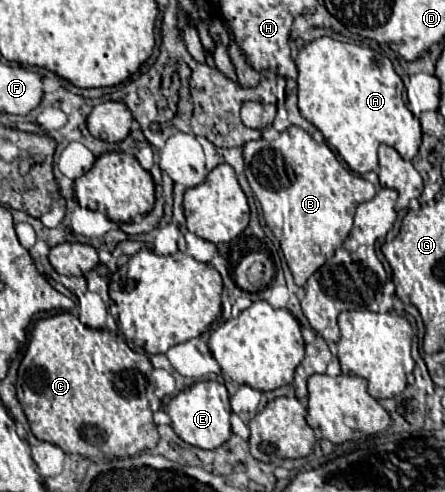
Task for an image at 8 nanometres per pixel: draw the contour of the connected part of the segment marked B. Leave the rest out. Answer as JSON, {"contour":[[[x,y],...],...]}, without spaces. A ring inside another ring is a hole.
{"contour":[[[288,126],[272,142],[264,138],[246,142],[244,162],[250,188],[262,204],[268,228],[280,242],[294,282],[304,286],[350,234],[356,206],[370,200],[376,188],[346,170],[326,144],[318,144],[298,126]]]}

